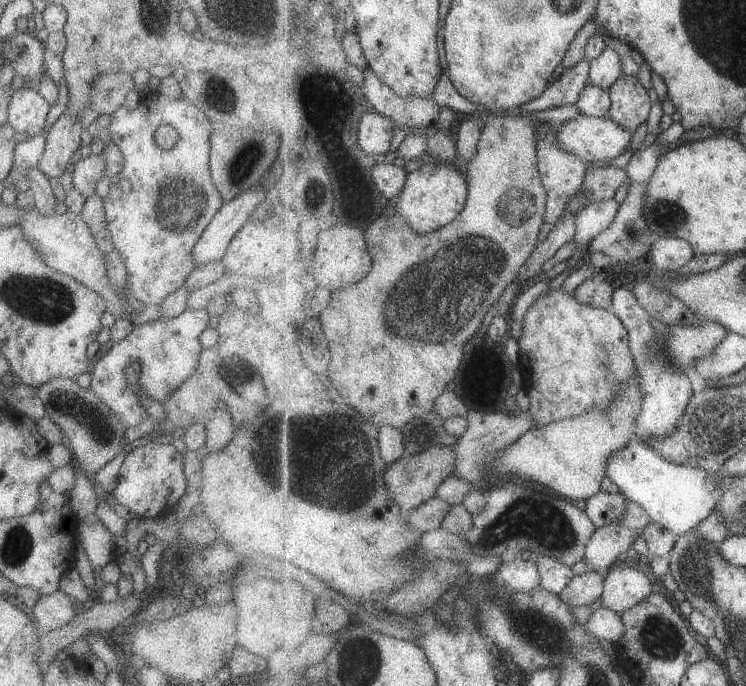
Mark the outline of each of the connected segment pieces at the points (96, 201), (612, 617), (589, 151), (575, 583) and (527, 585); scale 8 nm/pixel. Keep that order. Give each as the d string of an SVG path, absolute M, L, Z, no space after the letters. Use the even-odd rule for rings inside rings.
M97 193L88 196L78 215L85 222L86 228L91 230L91 236L102 253L114 250L113 244L109 240L109 232L105 230L107 222L105 222L105 210L103 210L103 198L99 197Z
M603 606L592 612L585 625L593 636L603 638L613 644L620 642L625 634L625 622L623 622L622 614L617 614Z
M589 115L577 116L563 125L558 125L557 142L565 152L571 152L575 156L579 156L583 162L597 162L597 160L610 160L621 156L625 152L625 148L633 142L634 132L625 130L623 126L619 126L617 122L609 120L609 117L592 117Z
M591 570L575 575L569 586L561 592L561 600L569 606L589 606L603 596L605 579L598 571Z
M519 556L503 563L498 574L502 583L513 592L531 592L542 583L538 562L526 557Z

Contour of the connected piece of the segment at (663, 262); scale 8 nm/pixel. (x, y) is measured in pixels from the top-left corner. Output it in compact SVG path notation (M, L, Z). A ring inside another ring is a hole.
M662 238L653 244L650 252L654 267L665 271L675 271L689 264L696 256L696 250L685 239Z

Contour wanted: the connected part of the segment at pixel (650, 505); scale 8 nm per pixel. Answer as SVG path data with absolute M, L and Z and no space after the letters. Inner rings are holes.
M637 436L633 437L633 440L629 442L629 446L621 448L621 450L618 450L609 458L609 462L607 462L607 476L615 482L619 492L626 495L628 500L637 502L651 516L653 525L661 524L663 528L675 532L677 537L692 530L715 511L717 504L723 498L723 492L725 492L726 476L723 473L710 475L703 468L671 463L664 459L655 449L649 448L647 444L643 444Z

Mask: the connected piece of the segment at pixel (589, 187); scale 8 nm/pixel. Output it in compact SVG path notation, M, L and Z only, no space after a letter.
M603 166L599 168L588 167L585 175L583 194L587 206L593 202L605 202L615 198L617 188L622 184L628 184L629 176L624 170L617 167Z

